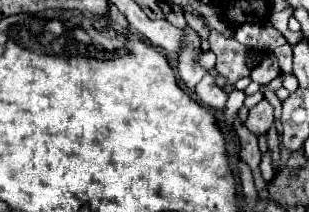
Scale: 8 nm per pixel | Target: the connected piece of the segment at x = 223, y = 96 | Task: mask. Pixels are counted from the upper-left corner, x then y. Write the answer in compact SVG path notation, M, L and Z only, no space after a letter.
M206 74L194 88L196 92L196 98L210 110L224 110L226 106L226 100L228 100L228 92L218 88L214 84L214 76L212 74Z

